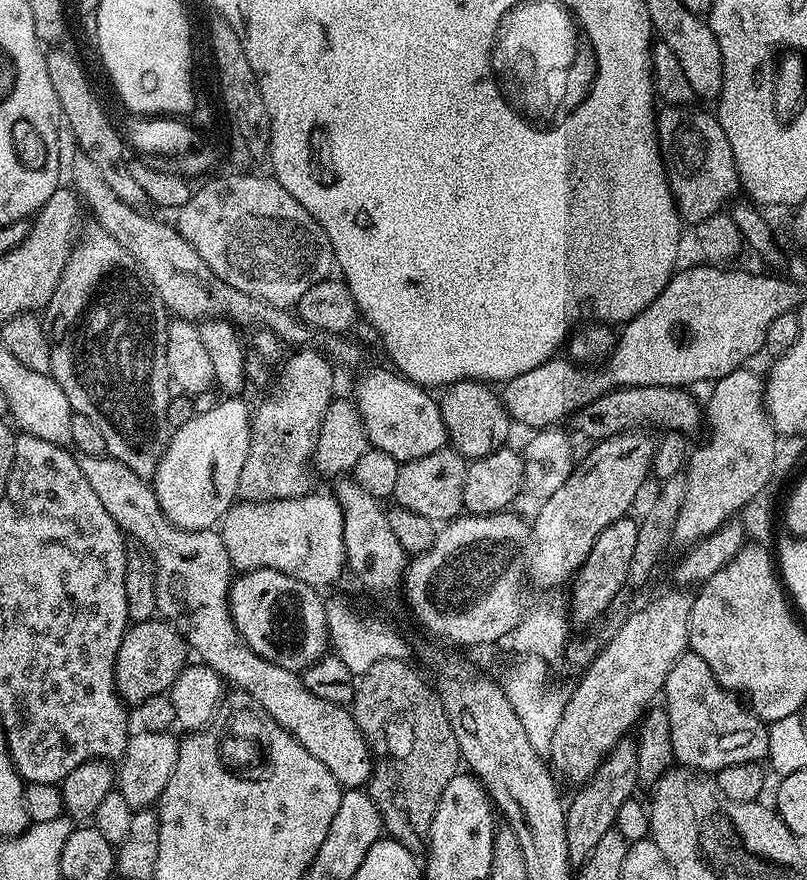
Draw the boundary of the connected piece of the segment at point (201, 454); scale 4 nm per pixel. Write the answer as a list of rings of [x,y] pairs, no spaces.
[[[244,398],[221,399],[208,412],[196,412],[181,426],[171,433],[162,458],[156,463],[156,474],[151,481],[156,491],[156,501],[164,516],[177,528],[185,528],[193,532],[203,528],[215,529],[224,519],[228,509],[237,503],[238,478],[242,474],[242,466],[246,462],[246,454],[250,450],[252,437],[253,413],[248,412],[248,404]]]

